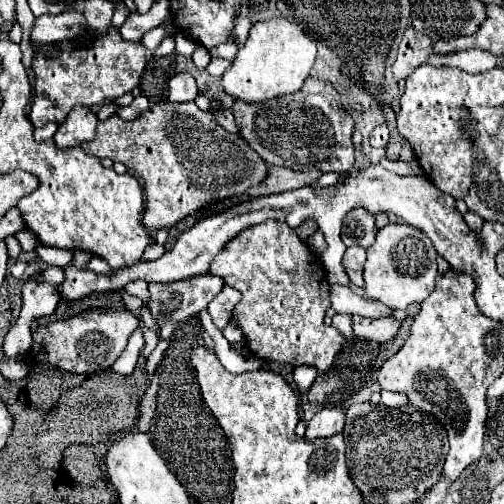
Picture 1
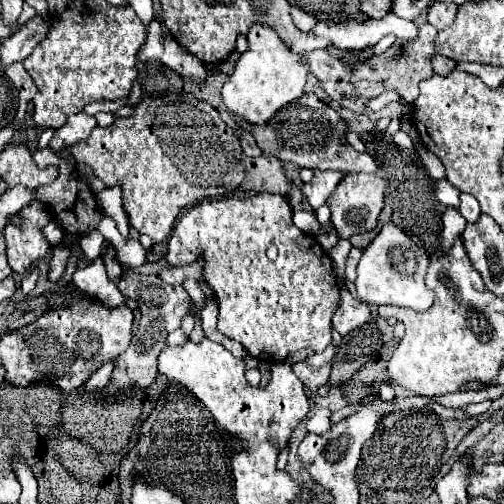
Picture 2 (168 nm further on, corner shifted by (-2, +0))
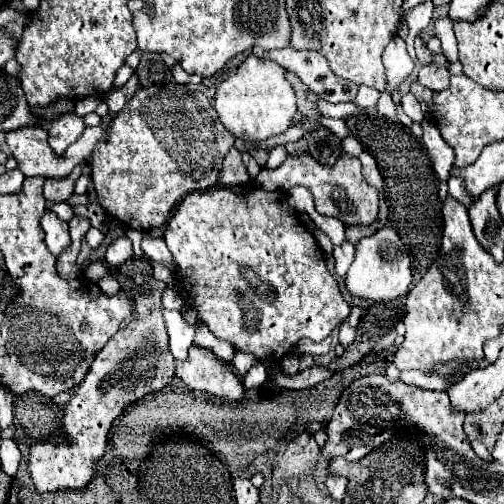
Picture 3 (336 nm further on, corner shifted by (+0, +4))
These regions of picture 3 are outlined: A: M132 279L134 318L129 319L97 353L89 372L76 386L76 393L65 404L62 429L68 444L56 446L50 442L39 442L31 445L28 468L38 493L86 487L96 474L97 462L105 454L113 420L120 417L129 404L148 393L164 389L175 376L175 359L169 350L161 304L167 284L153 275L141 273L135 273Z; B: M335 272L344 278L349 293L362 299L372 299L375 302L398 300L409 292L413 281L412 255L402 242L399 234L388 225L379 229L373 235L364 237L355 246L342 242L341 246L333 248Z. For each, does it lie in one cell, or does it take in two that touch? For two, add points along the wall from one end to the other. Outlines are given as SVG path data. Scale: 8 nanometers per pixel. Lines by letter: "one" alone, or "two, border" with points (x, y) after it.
A: one
B: two, border (356, 246), (352, 262), (345, 278)

